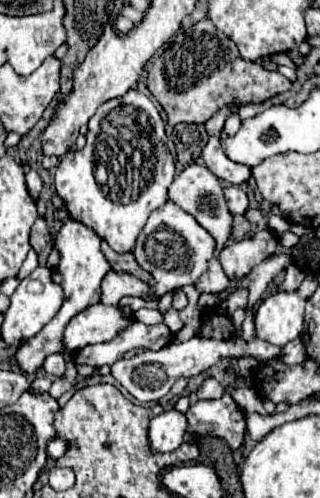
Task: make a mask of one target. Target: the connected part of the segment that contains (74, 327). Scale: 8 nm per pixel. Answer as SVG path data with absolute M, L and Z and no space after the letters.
M92 305L78 313L66 327L64 347L70 351L78 351L92 343L112 341L128 321L134 321L130 313L124 313L116 305Z

